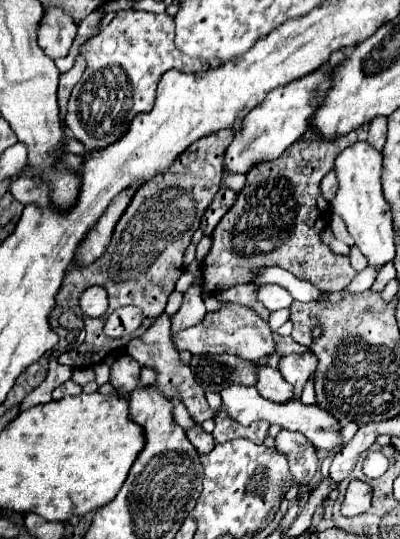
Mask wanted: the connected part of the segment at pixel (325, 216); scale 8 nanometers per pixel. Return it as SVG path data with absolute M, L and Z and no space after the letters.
M308 131L300 141L296 141L296 145L290 145L280 159L264 163L264 165L256 165L256 169L252 169L252 173L246 175L248 185L238 193L236 205L230 209L228 215L222 217L220 225L212 233L214 245L202 265L206 283L210 279L212 285L202 287L204 297L216 295L240 283L250 283L256 277L256 273L262 271L264 267L282 267L290 271L292 275L296 275L298 279L310 281L312 285L322 285L322 293L342 291L354 279L356 271L350 267L350 259L336 257L320 239L320 233L330 223L330 205L322 197L320 181L324 179L326 173L334 171L334 159L340 155L342 149L346 149L354 141L356 141L356 133L348 133L334 141L322 141Z

